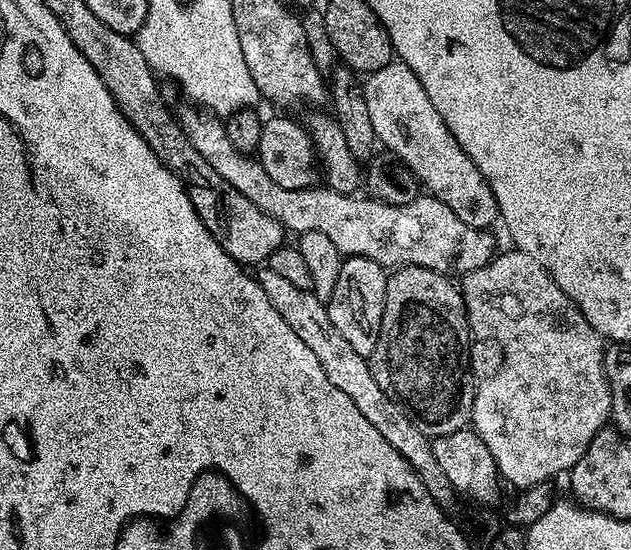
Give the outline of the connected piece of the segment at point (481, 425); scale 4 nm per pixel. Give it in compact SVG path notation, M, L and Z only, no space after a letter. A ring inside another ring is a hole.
M519 250L519 252L499 251L494 259L489 260L484 266L465 273L461 277L460 287L471 334L478 331L480 336L492 336L494 339L502 340L503 347L506 348L506 363L504 363L502 371L494 374L492 378L487 378L481 384L481 391L474 391L474 405L470 415L472 427L480 438L484 438L484 446L488 446L488 450L492 450L492 458L496 458L498 473L509 487L511 484L514 490L521 490L530 488L533 484L553 481L555 479L553 476L561 468L562 471L568 470L576 462L580 462L580 458L588 450L592 438L596 438L598 431L607 427L608 421L611 419L612 394L610 393L610 383L606 377L607 345L604 343L604 338L591 326L588 318L584 318L582 311L570 301L568 294L564 294L564 290L560 290L560 286L556 286L556 282L546 273L544 266L540 266L540 262L536 258L528 258L525 250Z

